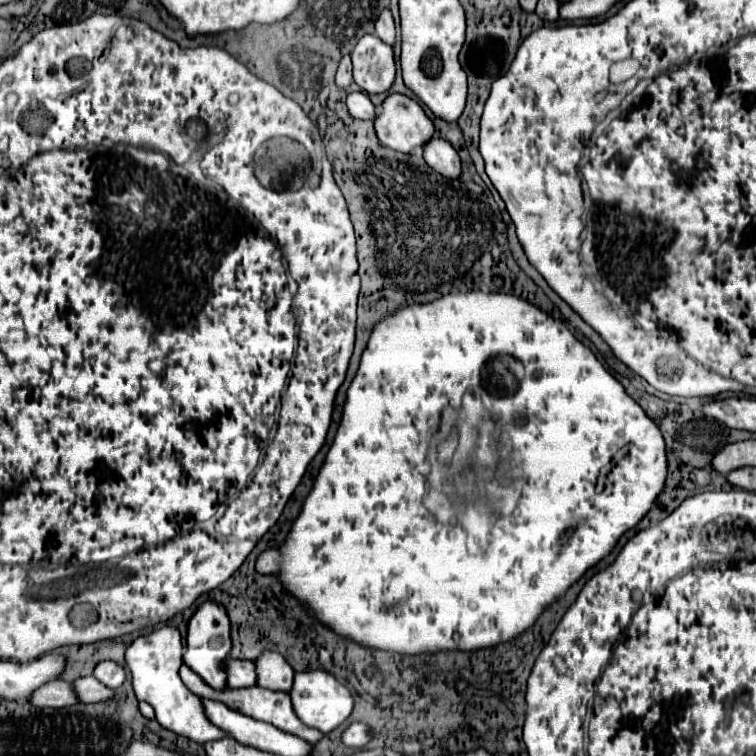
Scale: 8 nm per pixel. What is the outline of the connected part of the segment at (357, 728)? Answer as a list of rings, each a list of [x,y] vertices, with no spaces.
[[[352,723],[352,725],[342,733],[344,745],[356,747],[356,749],[362,749],[370,739],[372,739],[372,733],[370,733],[370,727],[368,727],[366,723]]]

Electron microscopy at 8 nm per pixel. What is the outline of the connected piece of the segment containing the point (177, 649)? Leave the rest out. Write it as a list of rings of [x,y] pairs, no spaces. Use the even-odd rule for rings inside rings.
[[[160,627],[148,635],[138,637],[126,651],[126,663],[132,673],[132,687],[136,691],[136,697],[154,707],[156,721],[162,727],[178,735],[184,735],[196,743],[208,743],[226,737],[226,731],[210,723],[210,719],[206,717],[202,699],[190,693],[178,679],[178,667],[184,661],[182,661],[182,639],[176,627]]]

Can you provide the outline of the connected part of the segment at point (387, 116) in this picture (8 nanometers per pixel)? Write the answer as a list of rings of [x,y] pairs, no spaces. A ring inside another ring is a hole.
[[[398,93],[382,103],[382,113],[374,119],[374,127],[382,145],[400,153],[412,153],[434,135],[434,125],[424,109]]]

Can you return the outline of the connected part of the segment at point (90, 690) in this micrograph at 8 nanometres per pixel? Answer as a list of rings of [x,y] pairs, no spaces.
[[[82,677],[74,681],[74,689],[78,691],[78,699],[82,703],[100,703],[110,701],[114,697],[114,691],[102,685],[96,677]]]

